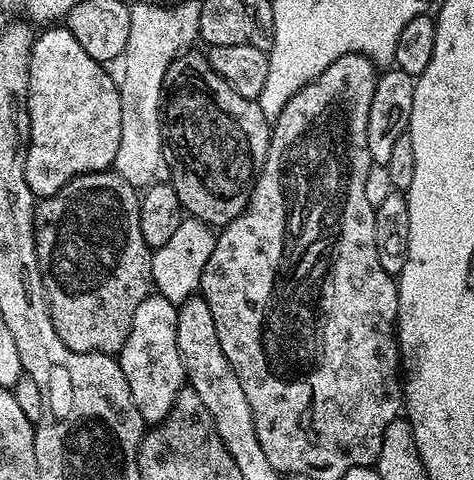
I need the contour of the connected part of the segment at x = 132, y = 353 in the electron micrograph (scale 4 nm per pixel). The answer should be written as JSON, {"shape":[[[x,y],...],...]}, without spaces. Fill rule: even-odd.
{"shape":[[[160,294],[147,296],[133,313],[129,338],[125,338],[125,346],[117,354],[125,382],[129,382],[129,394],[133,394],[133,402],[141,418],[151,426],[166,418],[177,394],[185,387],[183,359],[177,346],[178,317],[176,303]]]}

